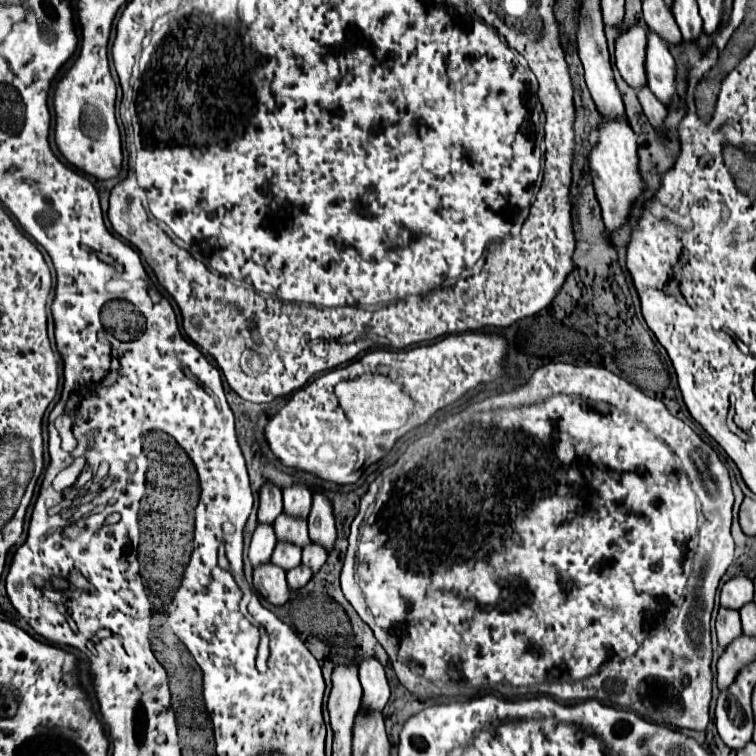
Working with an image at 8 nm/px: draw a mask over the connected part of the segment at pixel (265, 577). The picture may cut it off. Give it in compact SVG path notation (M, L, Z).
M274 564L254 568L254 590L274 606L282 606L290 598L286 572L282 572L282 568L274 568Z

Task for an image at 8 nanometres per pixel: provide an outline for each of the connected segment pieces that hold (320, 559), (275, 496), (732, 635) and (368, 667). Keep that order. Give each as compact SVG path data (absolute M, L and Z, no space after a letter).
M314 542L302 550L302 562L304 562L304 566L308 566L312 570L312 574L316 574L324 566L326 558L328 558L326 550L318 548Z
M266 482L260 490L260 508L258 508L258 522L260 524L274 524L274 520L282 512L282 492Z
M720 608L716 616L716 634L718 634L718 644L722 650L728 648L728 644L734 642L738 636L742 636L738 612L726 612L726 608Z
M374 658L364 660L360 664L358 678L360 678L360 684L362 684L360 710L380 712L390 698L390 686L388 686L386 674L384 674L384 666Z

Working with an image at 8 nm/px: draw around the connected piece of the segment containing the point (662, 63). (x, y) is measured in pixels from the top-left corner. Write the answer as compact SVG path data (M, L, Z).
M648 32L646 76L648 88L664 106L668 106L676 92L676 64L664 40L660 36L654 36L652 32Z

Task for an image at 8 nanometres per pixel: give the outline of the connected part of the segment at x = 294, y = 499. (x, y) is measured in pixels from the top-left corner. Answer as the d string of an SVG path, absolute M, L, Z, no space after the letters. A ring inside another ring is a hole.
M294 484L284 488L284 512L294 518L308 518L312 506L312 494L306 486Z

